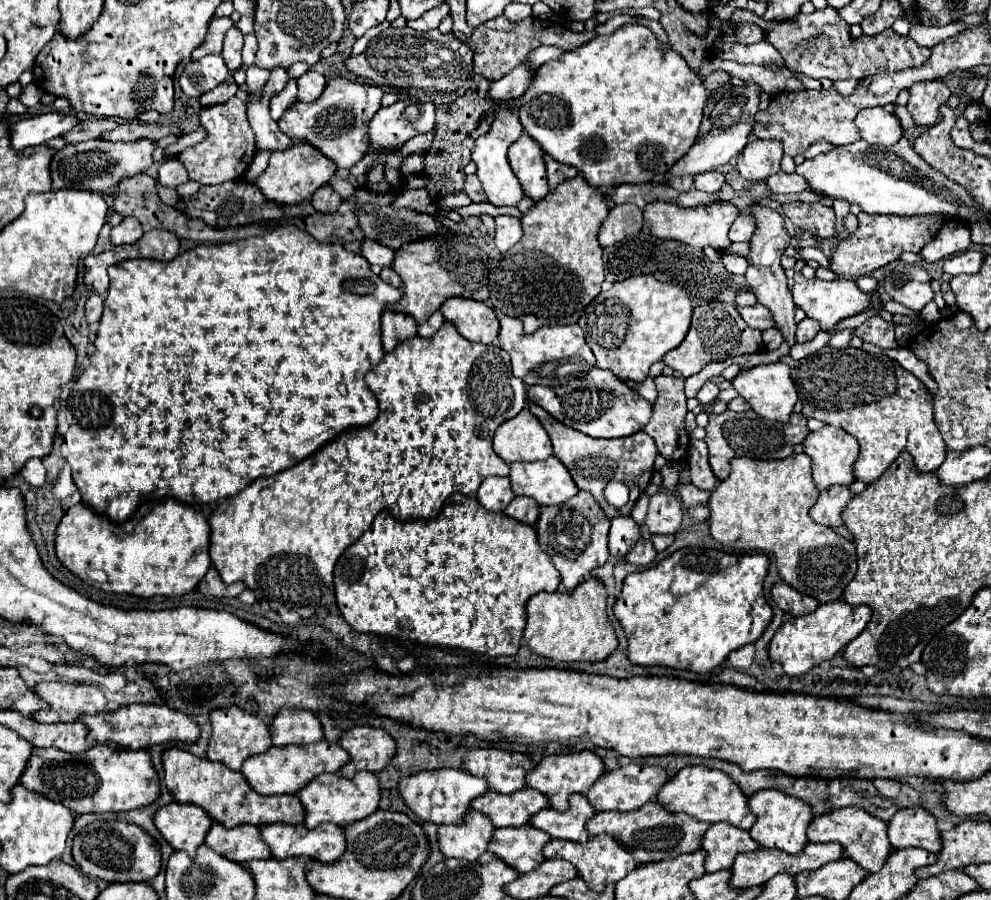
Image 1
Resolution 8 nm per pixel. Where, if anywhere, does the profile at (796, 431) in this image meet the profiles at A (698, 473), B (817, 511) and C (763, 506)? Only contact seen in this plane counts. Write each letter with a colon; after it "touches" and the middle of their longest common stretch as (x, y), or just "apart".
A: touches (708, 460)
B: apart
C: touches (751, 458)

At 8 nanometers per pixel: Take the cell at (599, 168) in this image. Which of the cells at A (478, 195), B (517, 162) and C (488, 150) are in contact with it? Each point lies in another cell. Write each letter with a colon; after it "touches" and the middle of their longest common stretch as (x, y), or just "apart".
A: apart
B: touches (535, 141)
C: touches (519, 121)

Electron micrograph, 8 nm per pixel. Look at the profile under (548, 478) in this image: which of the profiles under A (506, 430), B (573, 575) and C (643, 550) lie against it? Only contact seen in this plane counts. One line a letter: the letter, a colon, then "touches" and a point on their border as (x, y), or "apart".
A: touches (531, 461)
B: touches (562, 502)
C: apart

